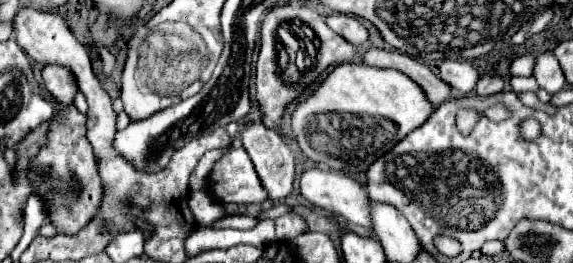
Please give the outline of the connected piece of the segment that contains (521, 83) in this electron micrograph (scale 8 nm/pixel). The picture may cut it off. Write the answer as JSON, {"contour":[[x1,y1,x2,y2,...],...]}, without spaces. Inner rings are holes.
{"contour":[[511,78,509,84,515,92,537,92,539,90,537,80,533,80,533,78]]}

